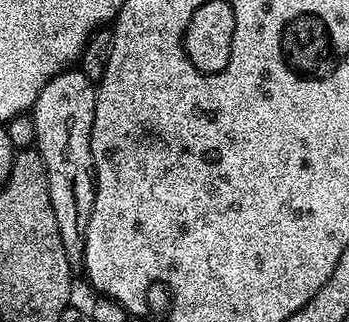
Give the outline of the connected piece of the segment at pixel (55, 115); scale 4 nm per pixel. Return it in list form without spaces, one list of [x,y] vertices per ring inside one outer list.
[[[79,69],[59,71],[38,93],[30,112],[36,126],[35,150],[40,152],[50,181],[50,205],[54,205],[54,217],[58,217],[58,233],[62,233],[62,245],[66,245],[66,257],[74,265],[83,264],[86,229],[90,225],[90,213],[96,200],[96,168],[92,165],[92,126],[97,84],[85,77]]]

